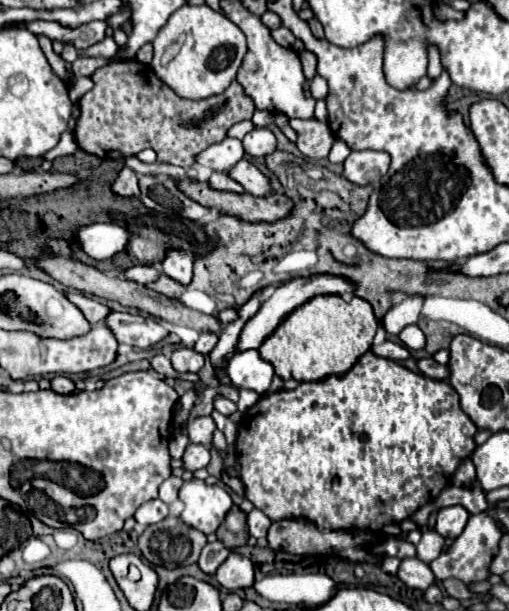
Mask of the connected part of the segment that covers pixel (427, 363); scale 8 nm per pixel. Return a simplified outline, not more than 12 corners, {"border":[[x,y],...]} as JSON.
{"border":[[434,358],[418,360],[422,374],[434,380],[448,380],[448,366]]}

